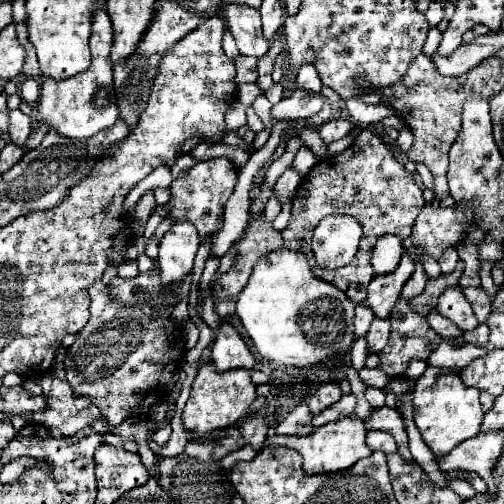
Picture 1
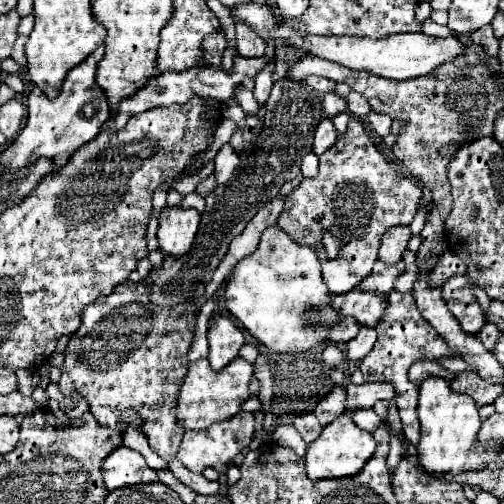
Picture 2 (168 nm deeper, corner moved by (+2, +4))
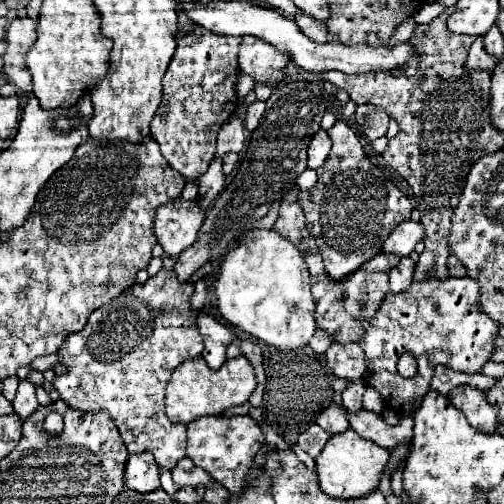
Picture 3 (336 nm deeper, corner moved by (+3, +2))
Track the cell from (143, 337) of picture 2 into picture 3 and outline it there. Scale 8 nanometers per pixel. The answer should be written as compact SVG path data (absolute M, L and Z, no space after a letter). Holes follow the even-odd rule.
M169 270L157 272L145 284L133 284L125 288L113 302L91 312L81 332L71 334L63 342L59 348L59 362L67 366L67 374L55 376L53 380L53 386L63 402L81 412L109 412L129 454L151 452L157 466L161 468L175 468L177 462L185 456L185 426L171 424L171 420L167 420L163 400L173 370L183 364L183 360L197 358L203 352L203 336L197 328L199 310L191 308L191 296L193 284L181 284L175 272Z

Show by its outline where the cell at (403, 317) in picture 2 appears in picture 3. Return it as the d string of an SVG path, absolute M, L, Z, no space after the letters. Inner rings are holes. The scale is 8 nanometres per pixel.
M465 276L447 278L445 282L435 278L423 284L413 282L401 294L387 294L373 322L367 326L367 332L359 342L367 360L363 380L379 390L393 408L415 404L415 396L423 398L429 392L431 372L437 364L457 368L459 372L479 372L491 358L497 328L499 324L479 308L479 284L475 284L475 280ZM405 352L413 354L419 366L413 378L403 378L395 370L397 360Z

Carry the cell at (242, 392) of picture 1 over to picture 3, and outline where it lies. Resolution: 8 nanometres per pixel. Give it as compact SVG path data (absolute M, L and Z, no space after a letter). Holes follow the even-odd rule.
M201 356L193 360L185 360L179 368L175 368L167 386L167 394L165 394L167 416L171 422L179 422L179 424L189 424L199 416L217 416L233 406L245 404L255 388L257 388L257 380L253 374L253 366L245 356L227 360L215 372L207 368L207 362Z

